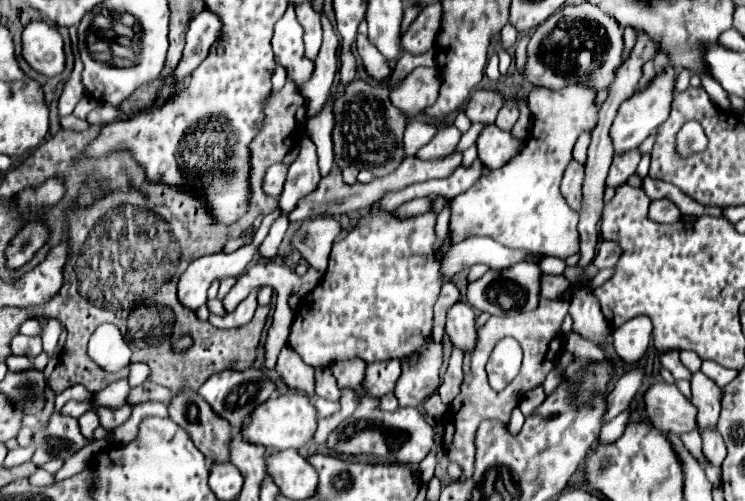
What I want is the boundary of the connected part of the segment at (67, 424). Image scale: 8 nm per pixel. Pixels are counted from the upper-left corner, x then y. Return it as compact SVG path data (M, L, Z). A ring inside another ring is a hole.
M53 414L51 422L45 430L35 432L35 454L33 454L33 464L43 466L45 462L53 458L67 460L71 458L77 450L83 446L91 444L93 440L87 440L81 430L79 430L79 420L77 418L67 418L61 414Z

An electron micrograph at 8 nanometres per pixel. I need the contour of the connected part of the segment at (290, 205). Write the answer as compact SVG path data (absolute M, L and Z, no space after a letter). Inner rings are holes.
M305 134L299 142L299 156L289 168L287 182L279 198L279 210L281 210L279 216L289 216L297 208L299 200L317 188L319 180L321 176L319 176L319 166L317 166L315 144Z

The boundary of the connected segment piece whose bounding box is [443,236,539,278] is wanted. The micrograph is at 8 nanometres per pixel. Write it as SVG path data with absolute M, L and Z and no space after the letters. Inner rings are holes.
M467 238L461 244L453 244L443 260L443 274L447 278L459 274L463 268L469 268L473 264L487 264L489 268L507 268L509 264L517 260L533 260L537 262L537 256L531 256L529 252L521 250L509 250L501 244L497 244L491 238Z

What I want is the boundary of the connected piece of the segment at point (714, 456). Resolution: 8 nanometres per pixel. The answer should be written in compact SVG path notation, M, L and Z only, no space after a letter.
M715 426L703 428L701 430L701 436L703 436L703 452L705 452L709 464L721 466L721 462L727 456L727 448L725 448L725 442L723 442L719 430Z

